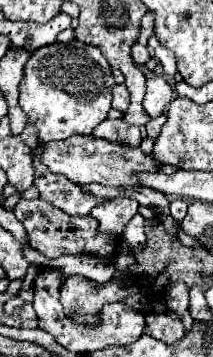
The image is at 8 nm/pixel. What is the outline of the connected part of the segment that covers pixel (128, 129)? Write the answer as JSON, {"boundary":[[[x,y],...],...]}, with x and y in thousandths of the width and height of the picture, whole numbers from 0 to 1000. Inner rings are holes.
{"boundary":[[[573,331],[563,336],[488,336],[469,342],[441,370],[441,387],[488,387],[488,392],[554,392],[554,398],[610,398],[610,409],[657,409],[667,381],[648,353],[592,347]]]}

